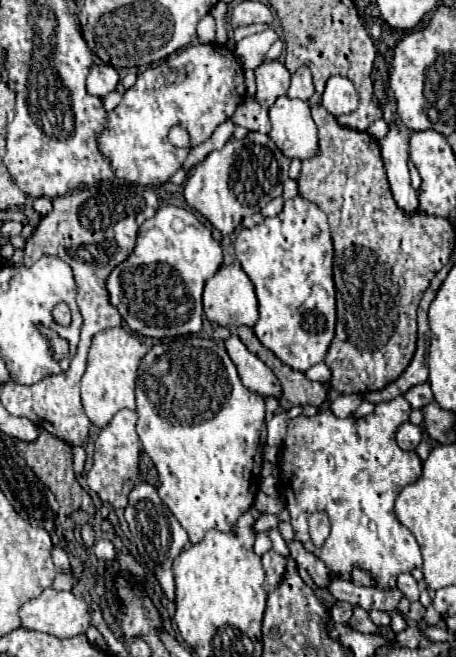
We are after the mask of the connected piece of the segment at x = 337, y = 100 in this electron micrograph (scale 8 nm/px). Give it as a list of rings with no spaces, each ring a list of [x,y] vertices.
[[[341,75],[329,77],[329,81],[325,85],[325,91],[323,91],[321,105],[331,115],[339,117],[339,115],[351,113],[351,111],[357,109],[357,103],[359,103],[357,91],[355,91],[353,83],[347,77],[341,77]]]

